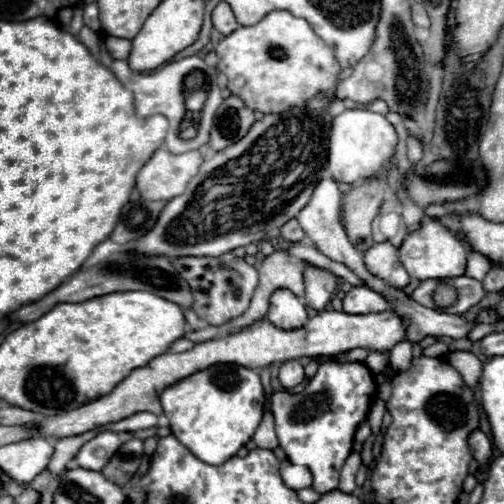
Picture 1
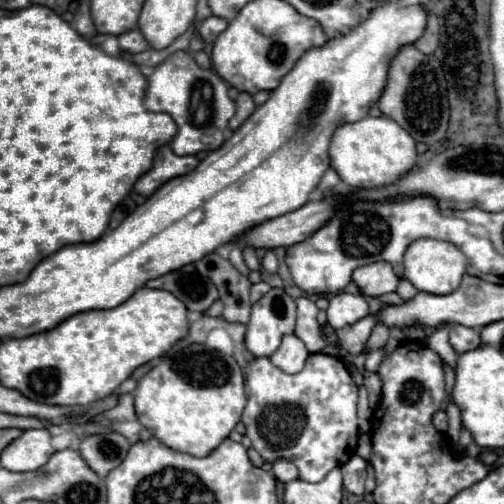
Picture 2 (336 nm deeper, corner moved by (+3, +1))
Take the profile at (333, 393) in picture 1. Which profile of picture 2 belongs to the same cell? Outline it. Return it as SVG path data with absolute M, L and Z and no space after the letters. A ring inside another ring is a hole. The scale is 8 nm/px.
M313 353L307 359L307 365L301 373L289 375L277 369L267 357L253 359L245 369L245 383L249 387L249 401L243 411L243 423L247 427L247 437L259 455L273 463L277 459L293 461L299 469L299 479L315 483L323 479L331 469L341 467L355 455L359 425L357 425L357 385L351 379L351 373L341 363L339 357Z

